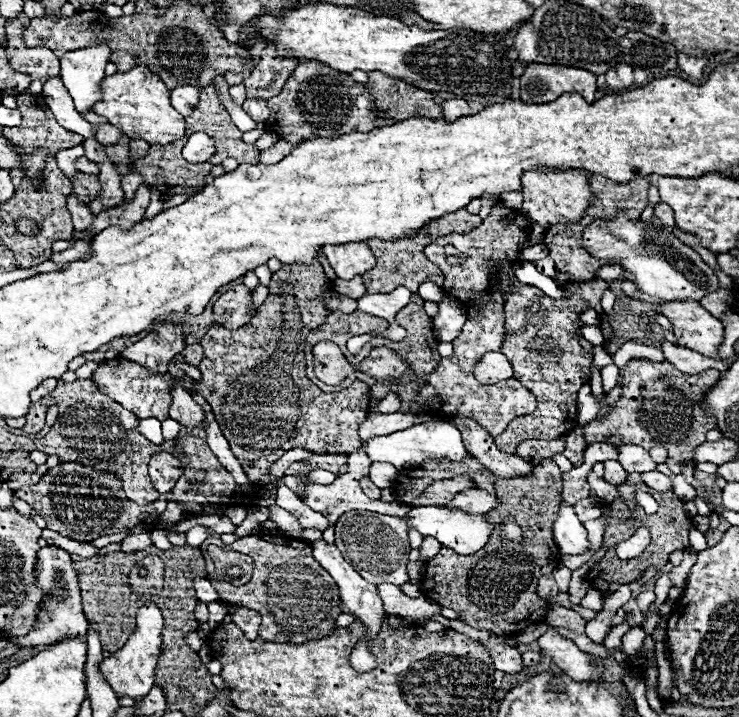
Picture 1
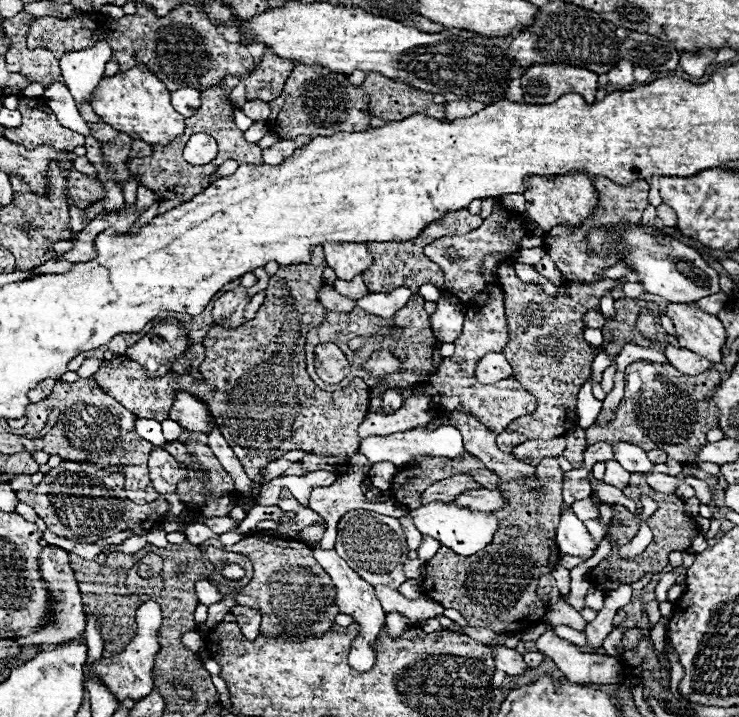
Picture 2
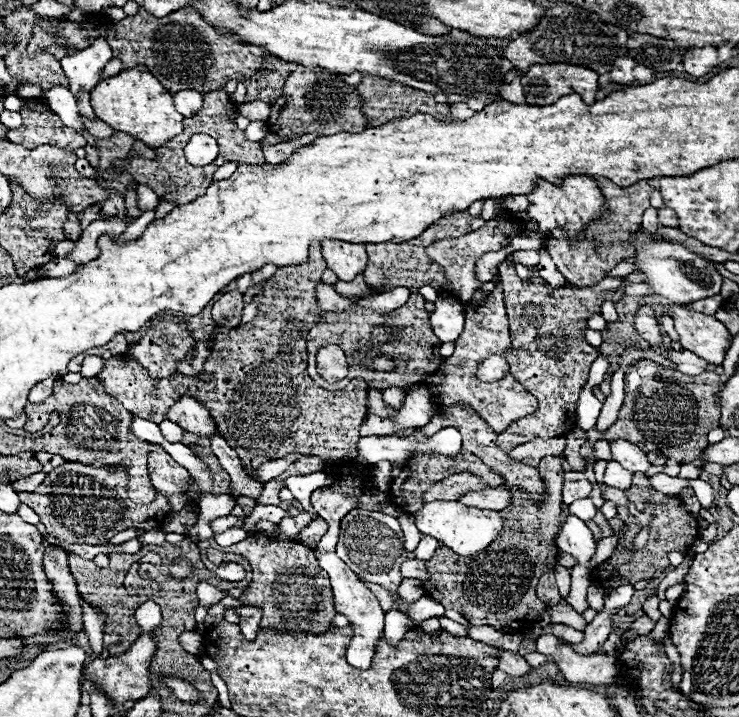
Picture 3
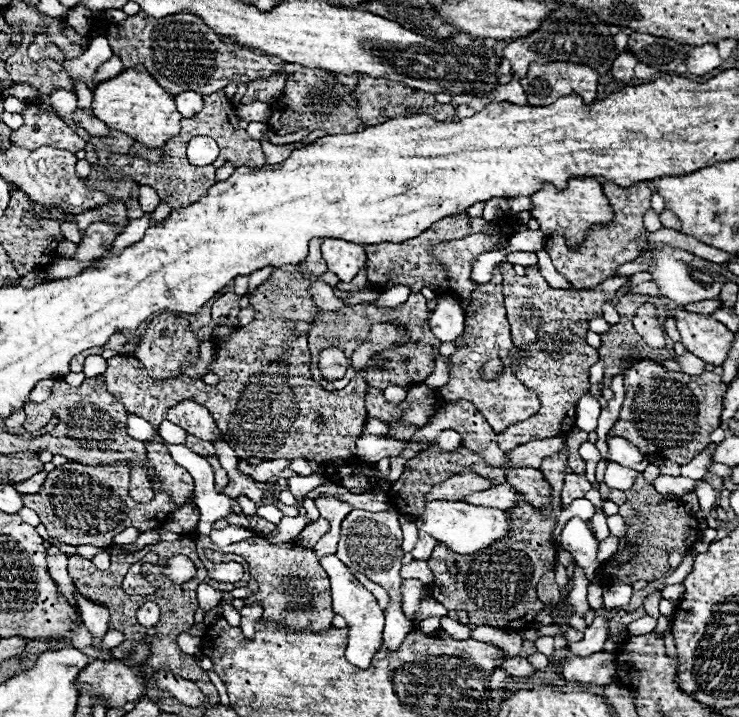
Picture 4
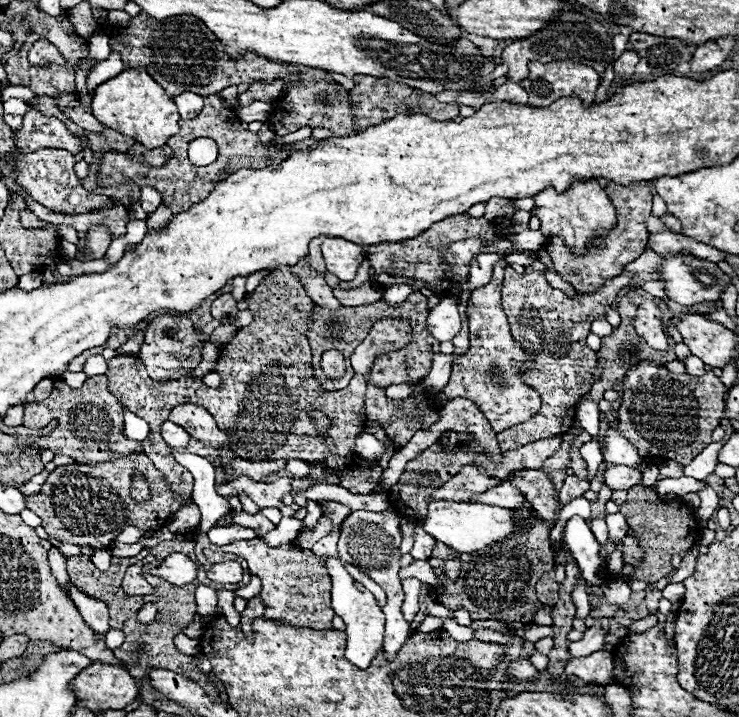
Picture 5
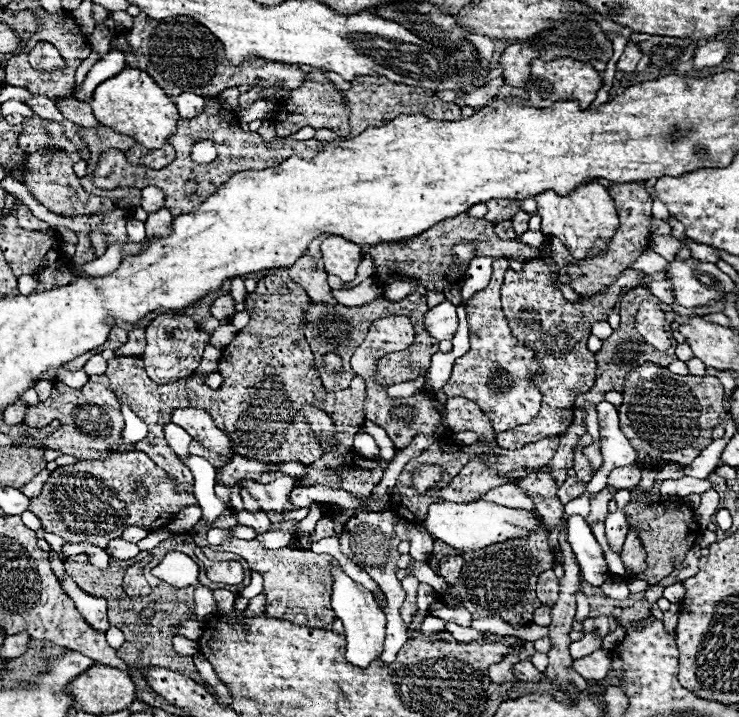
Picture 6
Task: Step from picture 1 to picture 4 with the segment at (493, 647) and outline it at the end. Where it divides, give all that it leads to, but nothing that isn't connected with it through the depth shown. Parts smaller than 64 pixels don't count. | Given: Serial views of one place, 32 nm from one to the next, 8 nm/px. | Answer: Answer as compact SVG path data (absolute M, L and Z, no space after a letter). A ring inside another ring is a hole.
M504 654L500 668L502 668L508 676L518 676L518 678L526 678L526 676L532 676L532 674L536 672L534 666L532 666L526 658L520 658L520 656L512 658L512 656L508 656L508 654Z

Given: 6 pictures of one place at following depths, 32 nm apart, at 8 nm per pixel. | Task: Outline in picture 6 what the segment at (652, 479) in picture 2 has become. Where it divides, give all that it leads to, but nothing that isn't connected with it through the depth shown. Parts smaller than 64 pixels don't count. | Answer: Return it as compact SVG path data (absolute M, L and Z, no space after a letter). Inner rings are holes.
M684 476L680 480L664 480L662 482L662 498L702 494L710 488L712 488L712 484L708 480L698 480L698 478L690 478L690 476Z

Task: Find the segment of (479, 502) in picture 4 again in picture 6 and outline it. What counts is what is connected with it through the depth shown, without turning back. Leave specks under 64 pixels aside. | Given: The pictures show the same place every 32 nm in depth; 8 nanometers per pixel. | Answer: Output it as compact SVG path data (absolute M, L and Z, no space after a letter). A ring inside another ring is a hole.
M504 484L498 486L490 492L486 492L480 500L486 502L498 502L500 506L510 506L510 508L522 508L522 510L534 510L534 502L530 502L530 498L524 494L522 488L514 486L514 484Z

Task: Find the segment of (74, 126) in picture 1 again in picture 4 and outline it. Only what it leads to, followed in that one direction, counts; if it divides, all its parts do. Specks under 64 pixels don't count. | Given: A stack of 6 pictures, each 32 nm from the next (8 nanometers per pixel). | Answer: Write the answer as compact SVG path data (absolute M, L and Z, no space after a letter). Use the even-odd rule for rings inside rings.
M56 88L54 92L50 92L50 104L58 112L62 122L66 122L70 126L78 126L78 122L74 120L74 112L76 112L76 94L74 92Z

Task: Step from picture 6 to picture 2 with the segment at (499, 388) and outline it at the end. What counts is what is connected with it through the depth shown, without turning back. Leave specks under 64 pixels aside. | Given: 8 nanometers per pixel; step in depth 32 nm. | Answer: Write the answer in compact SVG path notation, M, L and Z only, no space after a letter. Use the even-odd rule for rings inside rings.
M486 284L486 288L476 294L466 310L466 322L462 334L454 340L454 354L450 358L444 358L434 374L430 374L424 382L420 382L420 388L426 396L432 398L432 406L442 412L462 410L464 414L474 414L484 426L490 428L490 432L500 434L506 430L506 426L526 414L532 414L536 410L536 398L522 388L522 384L513 376L500 380L496 384L480 384L474 378L476 362L486 356L488 352L502 352L508 342L508 328L506 328L506 316L504 316L504 294L502 288L494 284Z

